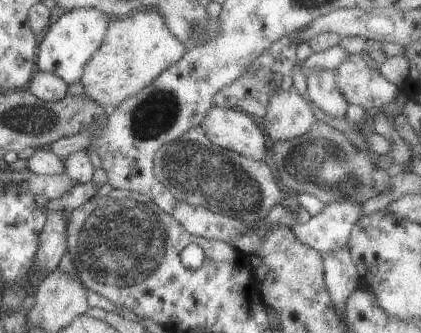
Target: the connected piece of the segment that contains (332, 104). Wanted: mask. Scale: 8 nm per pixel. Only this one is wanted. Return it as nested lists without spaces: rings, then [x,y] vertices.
[[[334,69],[320,70],[310,74],[306,81],[304,97],[308,102],[316,106],[323,114],[336,117],[338,120],[344,116],[348,108],[344,96],[340,94],[336,82],[334,82]]]

